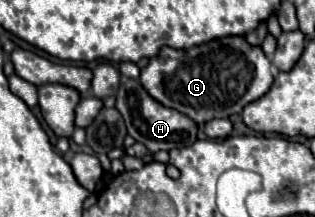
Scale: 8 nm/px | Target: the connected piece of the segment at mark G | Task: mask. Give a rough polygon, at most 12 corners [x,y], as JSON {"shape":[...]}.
{"shape":[[241,36],[161,48],[141,70],[151,98],[199,128],[273,84]]}

